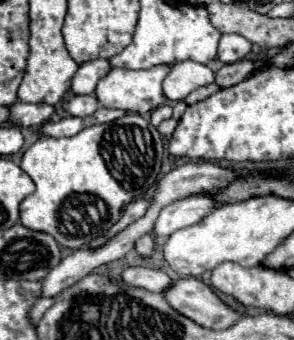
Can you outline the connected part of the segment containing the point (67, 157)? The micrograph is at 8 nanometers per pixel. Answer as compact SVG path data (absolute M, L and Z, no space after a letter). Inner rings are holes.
M126 114L124 118L112 124L84 128L80 134L72 138L42 136L22 156L20 166L34 180L36 190L22 202L20 220L30 230L52 234L56 242L66 248L84 248L94 238L104 236L120 220L126 204L132 202L136 196L144 196L146 186L152 186L156 182L162 154L162 136L140 114Z

